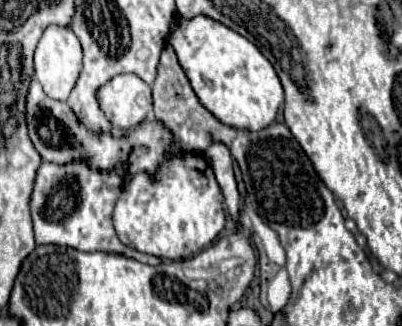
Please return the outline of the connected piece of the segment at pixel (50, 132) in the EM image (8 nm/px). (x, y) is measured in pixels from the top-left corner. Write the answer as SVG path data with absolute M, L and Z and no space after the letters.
M32 79L28 87L26 123L28 123L30 141L34 143L42 161L56 163L56 165L66 165L68 161L84 161L90 169L102 173L110 173L114 167L122 167L128 181L136 173L148 173L156 177L164 161L182 153L182 149L176 147L176 139L172 137L172 131L166 125L160 125L160 121L156 119L142 121L122 137L112 137L112 133L108 131L90 131L78 121L76 113L72 113L68 103L50 99L42 91L42 85L36 79Z

